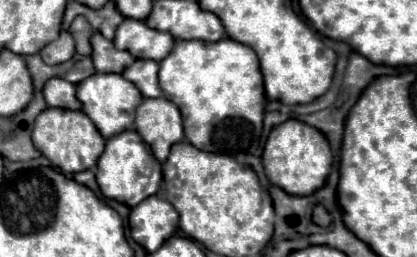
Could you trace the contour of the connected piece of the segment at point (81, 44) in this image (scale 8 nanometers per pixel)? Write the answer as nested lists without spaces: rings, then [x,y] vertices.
[[[76,16],[72,26],[70,26],[72,38],[76,40],[76,52],[82,56],[92,54],[92,46],[90,46],[90,38],[94,34],[94,28],[90,26],[90,22],[84,16]]]

